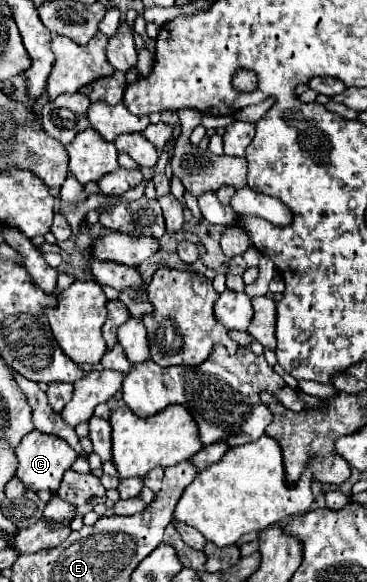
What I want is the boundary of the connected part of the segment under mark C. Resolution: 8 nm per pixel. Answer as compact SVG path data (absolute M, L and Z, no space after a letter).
M34 430L22 438L20 446L16 448L16 458L18 458L16 478L22 480L22 484L26 484L26 488L32 488L34 492L40 492L40 490L56 492L60 488L60 480L62 480L64 472L70 470L72 462L76 460L76 454L62 438Z

